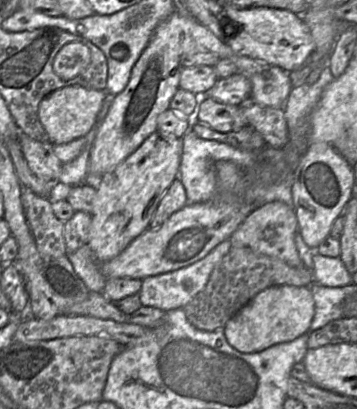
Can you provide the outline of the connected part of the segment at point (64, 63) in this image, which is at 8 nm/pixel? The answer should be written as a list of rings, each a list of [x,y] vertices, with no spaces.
[[[78,42],[67,43],[54,58],[53,71],[61,79],[69,80],[83,72],[90,62],[88,47]]]

